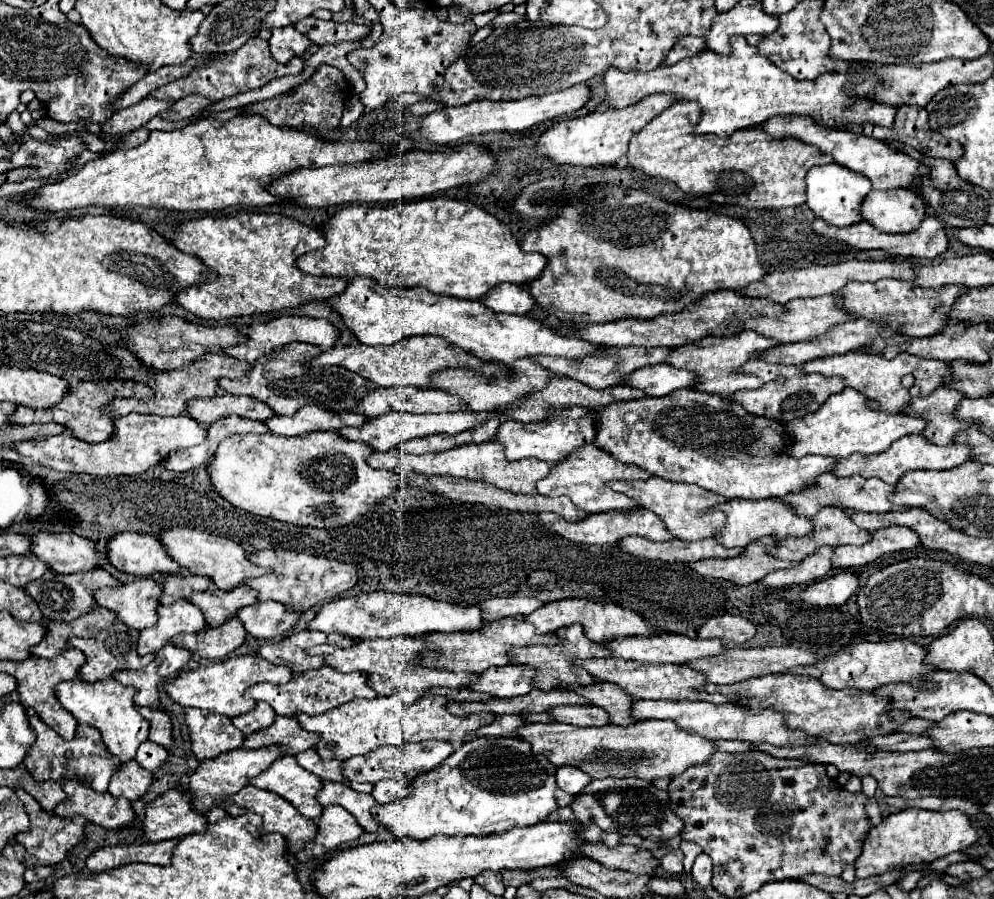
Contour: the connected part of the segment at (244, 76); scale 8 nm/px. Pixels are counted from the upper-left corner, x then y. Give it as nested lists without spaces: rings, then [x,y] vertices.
[[[255,37],[251,41],[247,41],[239,51],[233,51],[231,55],[205,55],[207,61],[199,67],[195,67],[189,75],[179,77],[155,91],[151,91],[155,99],[163,99],[163,101],[177,101],[183,95],[203,95],[211,101],[221,101],[221,99],[229,99],[233,95],[239,93],[247,93],[251,89],[259,89],[263,85],[267,85],[269,81],[277,79],[277,77],[285,77],[285,75],[299,75],[303,71],[303,61],[299,57],[293,57],[289,63],[277,63],[273,59],[273,55],[269,53],[269,45],[267,41]]]

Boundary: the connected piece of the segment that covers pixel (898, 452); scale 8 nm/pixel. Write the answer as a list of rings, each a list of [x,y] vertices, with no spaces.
[[[905,435],[903,439],[897,439],[893,443],[893,447],[889,447],[887,451],[879,453],[879,455],[851,455],[845,459],[839,459],[835,463],[835,475],[839,477],[847,477],[847,475],[861,475],[861,477],[877,477],[885,483],[895,485],[899,481],[899,475],[907,473],[909,469],[953,469],[959,467],[961,463],[971,459],[971,447],[967,445],[959,445],[959,443],[951,443],[945,447],[939,447],[931,441],[927,441],[923,435]]]

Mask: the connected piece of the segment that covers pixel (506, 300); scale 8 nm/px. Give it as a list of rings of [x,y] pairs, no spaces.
[[[501,283],[495,289],[491,289],[483,299],[483,305],[491,307],[495,313],[515,313],[525,315],[533,309],[535,299],[527,291],[525,285],[513,285],[513,283]]]

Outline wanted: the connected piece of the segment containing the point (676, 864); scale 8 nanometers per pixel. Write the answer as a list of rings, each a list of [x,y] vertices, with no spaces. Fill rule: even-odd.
[[[671,849],[665,857],[661,857],[661,869],[671,875],[683,873],[683,853],[679,849]]]

